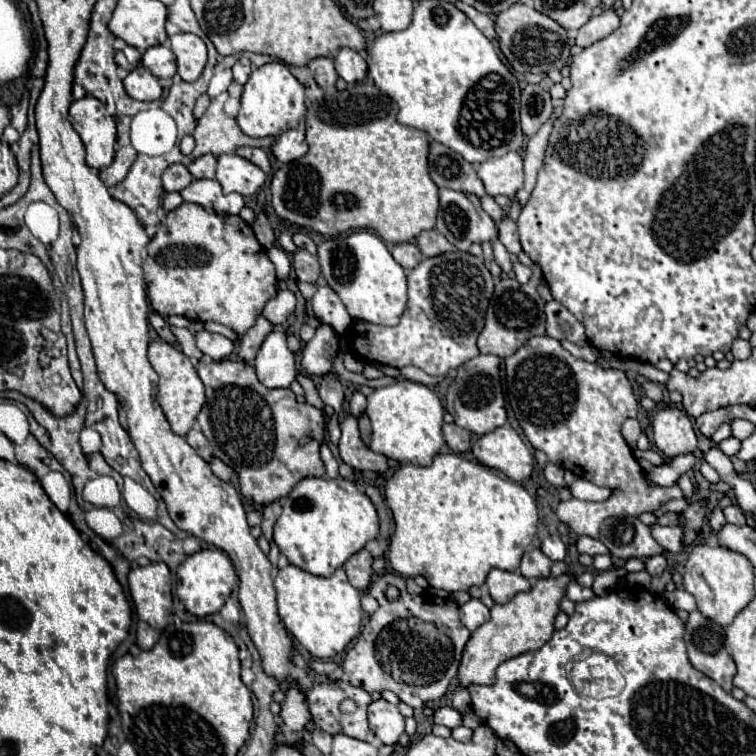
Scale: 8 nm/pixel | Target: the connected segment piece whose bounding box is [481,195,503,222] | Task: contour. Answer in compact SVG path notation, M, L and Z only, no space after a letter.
M487 195L481 199L483 209L491 216L494 221L500 221L503 218L503 209L495 202L494 198Z

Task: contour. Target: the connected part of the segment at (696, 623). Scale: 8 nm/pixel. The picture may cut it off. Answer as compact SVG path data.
M697 610L689 614L689 620L685 624L685 644L691 666L717 682L725 692L731 692L735 662L727 654L723 638L723 626L707 620Z

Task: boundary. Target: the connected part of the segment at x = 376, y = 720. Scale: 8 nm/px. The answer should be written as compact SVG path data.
M381 698L369 706L369 726L381 744L397 744L399 736L405 732L405 718L399 714L397 706Z

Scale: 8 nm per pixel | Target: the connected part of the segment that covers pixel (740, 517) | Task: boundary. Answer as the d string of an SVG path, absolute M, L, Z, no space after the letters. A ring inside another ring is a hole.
M735 504L723 509L723 513L728 523L738 526L745 525L746 523L746 516L744 512Z

